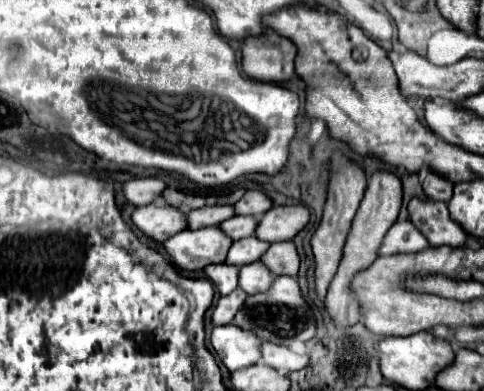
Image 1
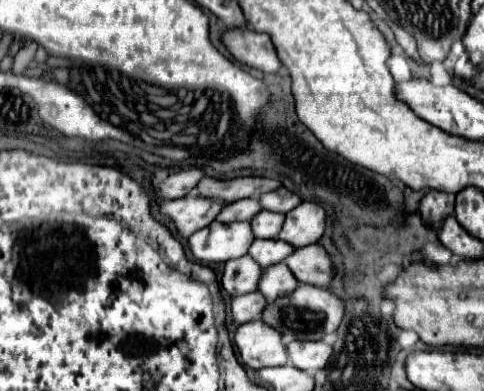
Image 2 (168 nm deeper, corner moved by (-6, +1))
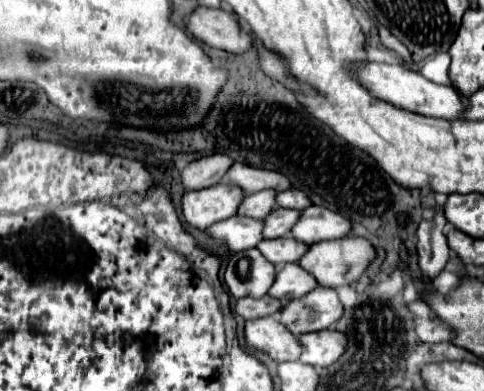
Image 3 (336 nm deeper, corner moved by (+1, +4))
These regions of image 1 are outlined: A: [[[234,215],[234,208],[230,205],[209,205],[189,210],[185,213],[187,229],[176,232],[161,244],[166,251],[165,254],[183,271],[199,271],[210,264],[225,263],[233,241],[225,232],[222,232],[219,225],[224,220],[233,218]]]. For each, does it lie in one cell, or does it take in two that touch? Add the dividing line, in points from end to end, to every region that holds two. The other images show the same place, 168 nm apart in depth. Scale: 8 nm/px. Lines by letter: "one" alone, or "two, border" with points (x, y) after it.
A: two, border (218, 226), (209, 225), (192, 230), (186, 229)

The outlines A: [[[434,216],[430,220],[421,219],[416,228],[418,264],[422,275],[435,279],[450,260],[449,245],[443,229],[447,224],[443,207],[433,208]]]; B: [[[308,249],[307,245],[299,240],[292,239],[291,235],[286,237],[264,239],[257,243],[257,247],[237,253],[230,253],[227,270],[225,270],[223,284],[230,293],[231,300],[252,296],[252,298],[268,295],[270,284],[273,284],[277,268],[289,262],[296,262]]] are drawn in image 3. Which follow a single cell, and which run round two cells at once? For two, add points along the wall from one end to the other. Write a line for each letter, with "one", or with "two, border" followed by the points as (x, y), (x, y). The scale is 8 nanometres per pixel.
A: one
B: two, border (257, 247), (256, 249), (277, 267)

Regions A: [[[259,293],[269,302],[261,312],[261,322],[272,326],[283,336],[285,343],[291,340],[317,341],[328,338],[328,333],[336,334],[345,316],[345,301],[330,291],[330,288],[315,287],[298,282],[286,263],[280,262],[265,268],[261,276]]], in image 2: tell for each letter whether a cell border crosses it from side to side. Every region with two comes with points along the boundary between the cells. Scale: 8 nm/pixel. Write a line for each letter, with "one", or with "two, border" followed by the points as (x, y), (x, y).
A: two, border (299, 282), (294, 290), (288, 294), (280, 295), (269, 302)

